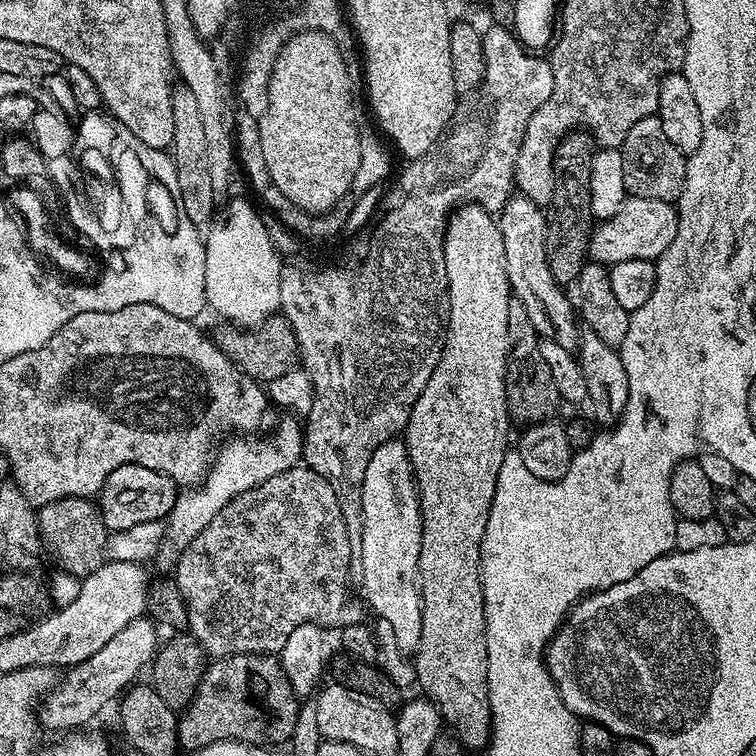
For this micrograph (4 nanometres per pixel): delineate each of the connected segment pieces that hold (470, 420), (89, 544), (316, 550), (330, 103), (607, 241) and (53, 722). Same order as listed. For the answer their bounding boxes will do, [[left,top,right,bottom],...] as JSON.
[[402,204,510,749],[36,496,109,578],[174,468,365,657],[263,31,357,208],[588,196,680,266],[43,618,158,730]]

